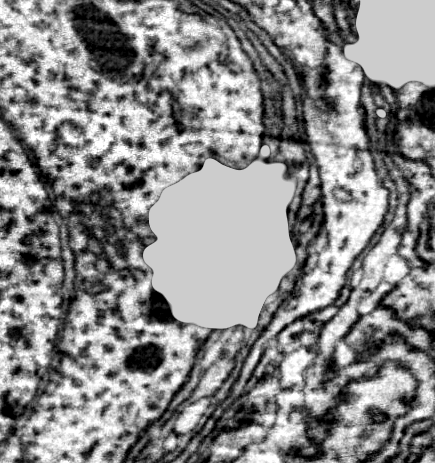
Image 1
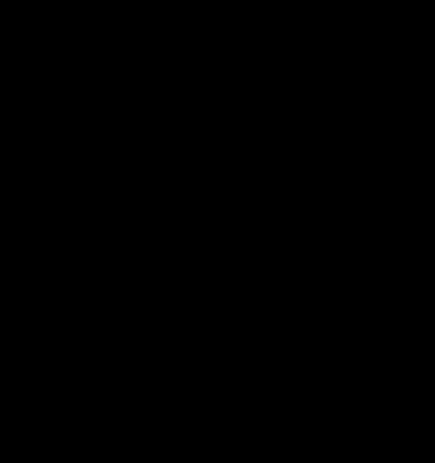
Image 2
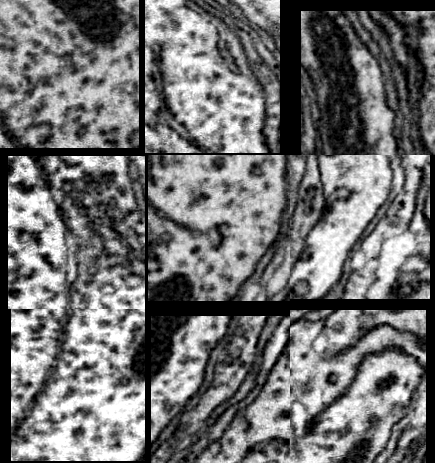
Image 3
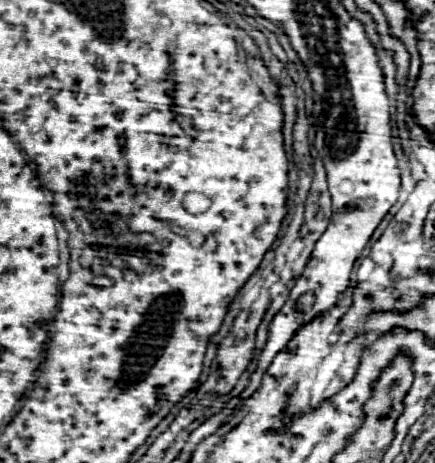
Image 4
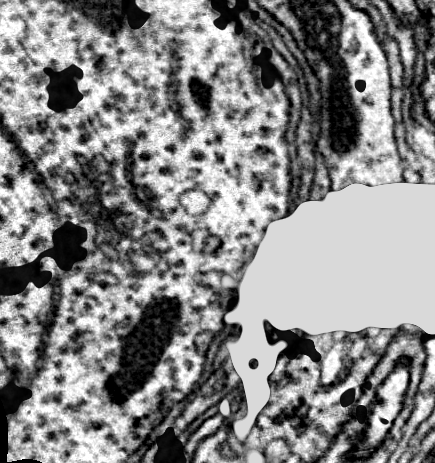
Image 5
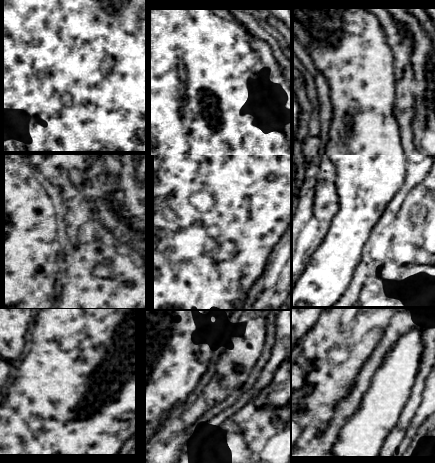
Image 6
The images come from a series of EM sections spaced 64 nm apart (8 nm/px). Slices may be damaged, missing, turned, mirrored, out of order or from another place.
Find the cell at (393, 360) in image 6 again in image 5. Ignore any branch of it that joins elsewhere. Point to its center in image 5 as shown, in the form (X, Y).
(390, 395)

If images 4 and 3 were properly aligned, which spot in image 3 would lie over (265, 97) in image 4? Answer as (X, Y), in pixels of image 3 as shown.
(255, 95)

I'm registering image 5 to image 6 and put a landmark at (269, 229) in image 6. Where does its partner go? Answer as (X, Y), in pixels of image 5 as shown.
(260, 229)

